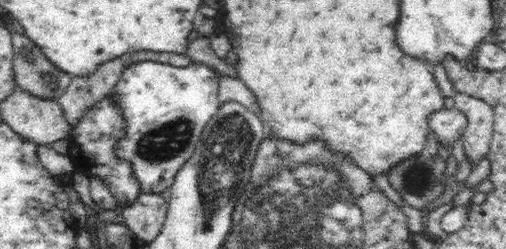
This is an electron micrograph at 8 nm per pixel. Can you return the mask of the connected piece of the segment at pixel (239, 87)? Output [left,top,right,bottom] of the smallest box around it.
[216,71,262,114]

